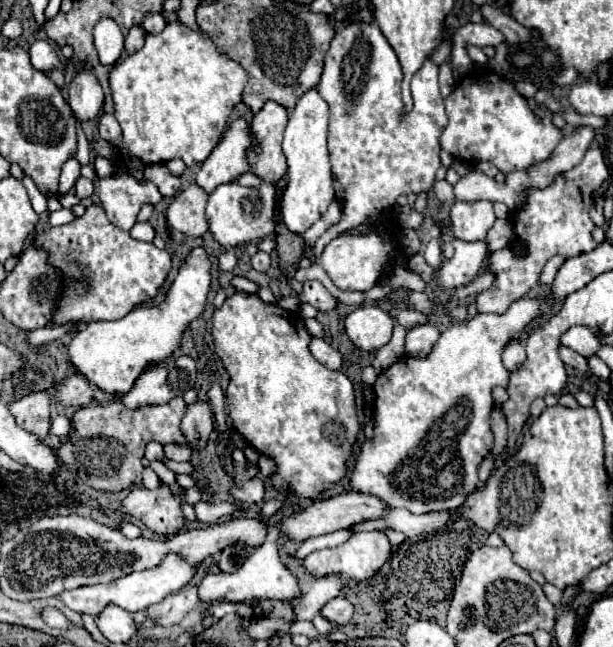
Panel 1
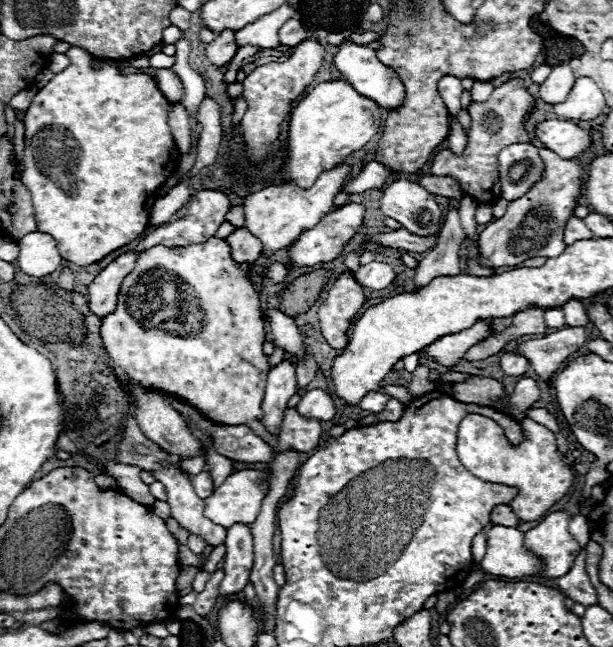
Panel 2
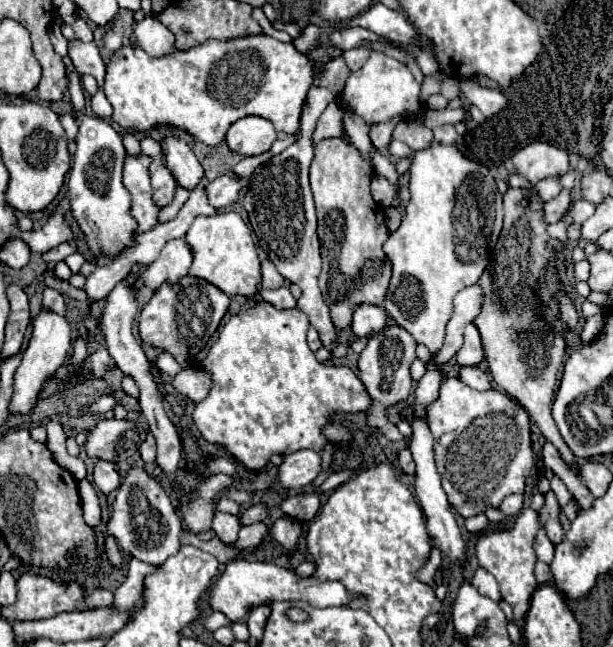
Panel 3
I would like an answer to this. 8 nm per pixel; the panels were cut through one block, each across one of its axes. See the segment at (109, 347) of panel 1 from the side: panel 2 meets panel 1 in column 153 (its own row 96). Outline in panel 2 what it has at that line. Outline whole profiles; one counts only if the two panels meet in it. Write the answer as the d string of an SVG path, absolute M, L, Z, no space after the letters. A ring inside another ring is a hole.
M346 80L320 82L292 110L288 134L288 158L278 182L294 180L302 188L310 188L320 172L340 164L354 150L362 150L382 124L380 106L358 94Z

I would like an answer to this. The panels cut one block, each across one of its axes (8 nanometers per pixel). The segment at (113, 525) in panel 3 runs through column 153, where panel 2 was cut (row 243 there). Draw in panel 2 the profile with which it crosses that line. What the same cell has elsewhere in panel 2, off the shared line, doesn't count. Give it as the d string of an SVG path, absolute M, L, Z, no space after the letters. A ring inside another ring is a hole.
M548 148L538 150L544 162L542 178L518 200L510 202L506 214L494 222L488 222L478 234L478 256L484 268L502 268L502 266L518 266L520 262L544 256L554 258L564 252L566 244L562 240L568 218L572 216L578 198L582 196L584 184L584 168L580 158L560 158L556 152Z

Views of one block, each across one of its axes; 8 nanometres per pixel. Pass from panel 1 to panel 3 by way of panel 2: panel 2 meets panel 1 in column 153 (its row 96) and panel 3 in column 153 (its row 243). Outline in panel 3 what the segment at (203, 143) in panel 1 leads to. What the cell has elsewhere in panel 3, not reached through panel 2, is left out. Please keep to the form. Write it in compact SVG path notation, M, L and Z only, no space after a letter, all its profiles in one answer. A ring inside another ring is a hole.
M252 34L232 40L208 38L200 46L174 50L160 58L150 56L140 46L122 46L106 64L106 80L102 88L114 108L112 120L124 130L150 132L156 126L172 126L192 134L208 146L216 146L224 140L228 128L244 116L266 118L274 124L276 132L298 132L308 92L314 86L318 84L312 76L312 62L304 54L300 54L292 44L284 44L272 36Z

